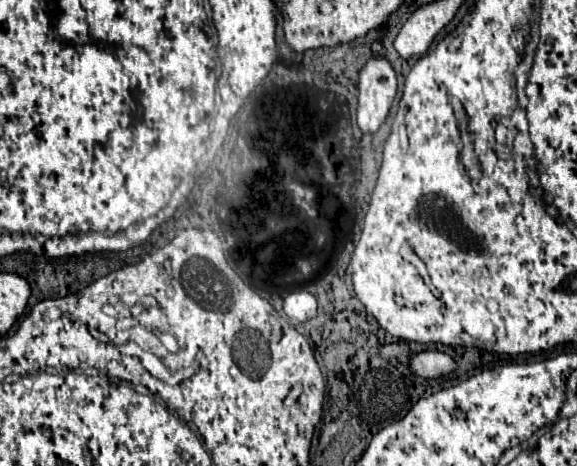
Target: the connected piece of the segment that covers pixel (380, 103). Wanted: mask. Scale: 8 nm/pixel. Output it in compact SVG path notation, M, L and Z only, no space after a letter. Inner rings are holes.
M371 58L359 74L357 126L363 134L373 134L389 116L397 94L397 78L387 58Z

